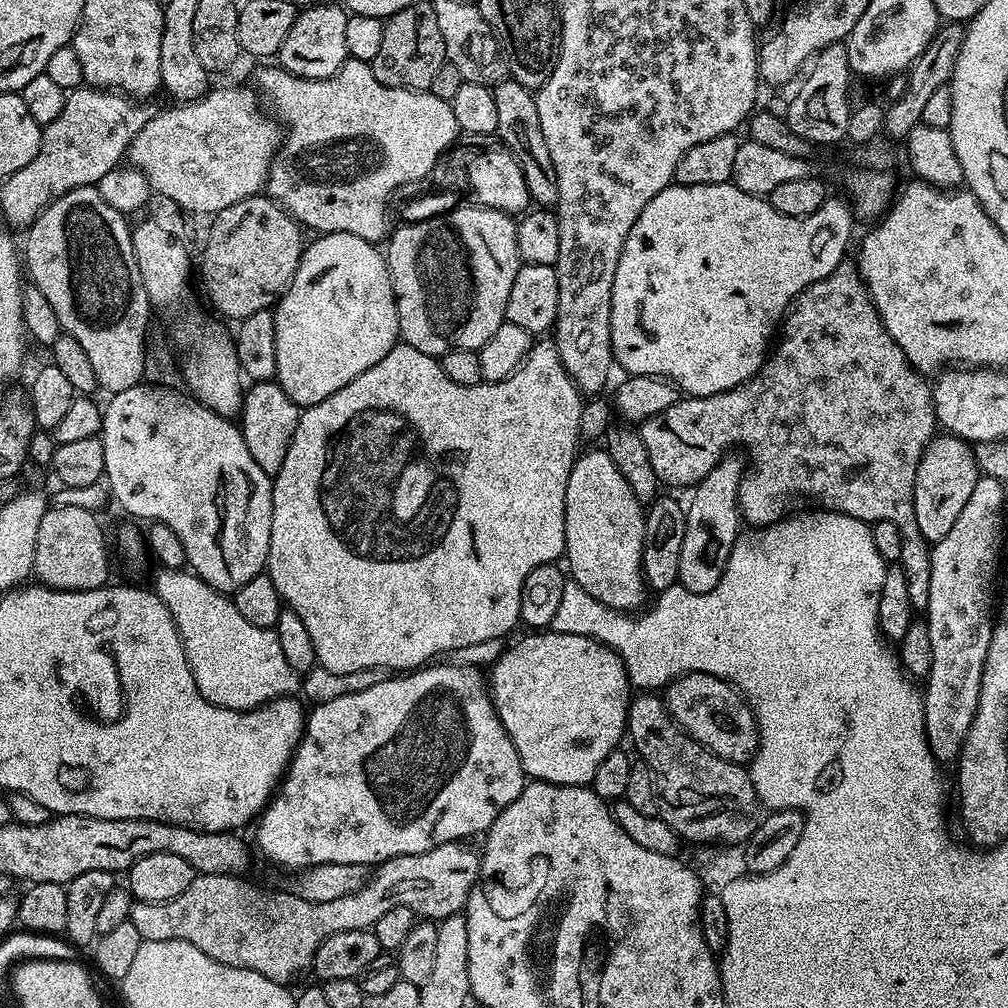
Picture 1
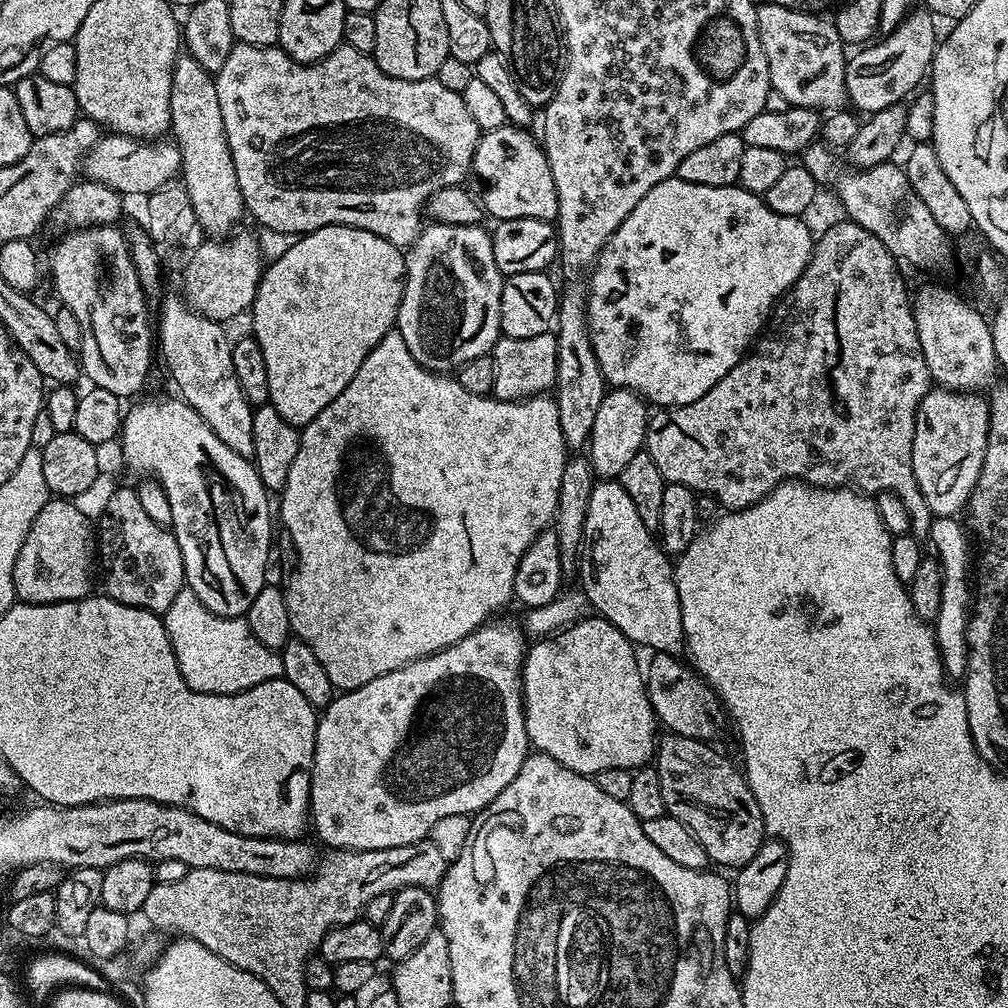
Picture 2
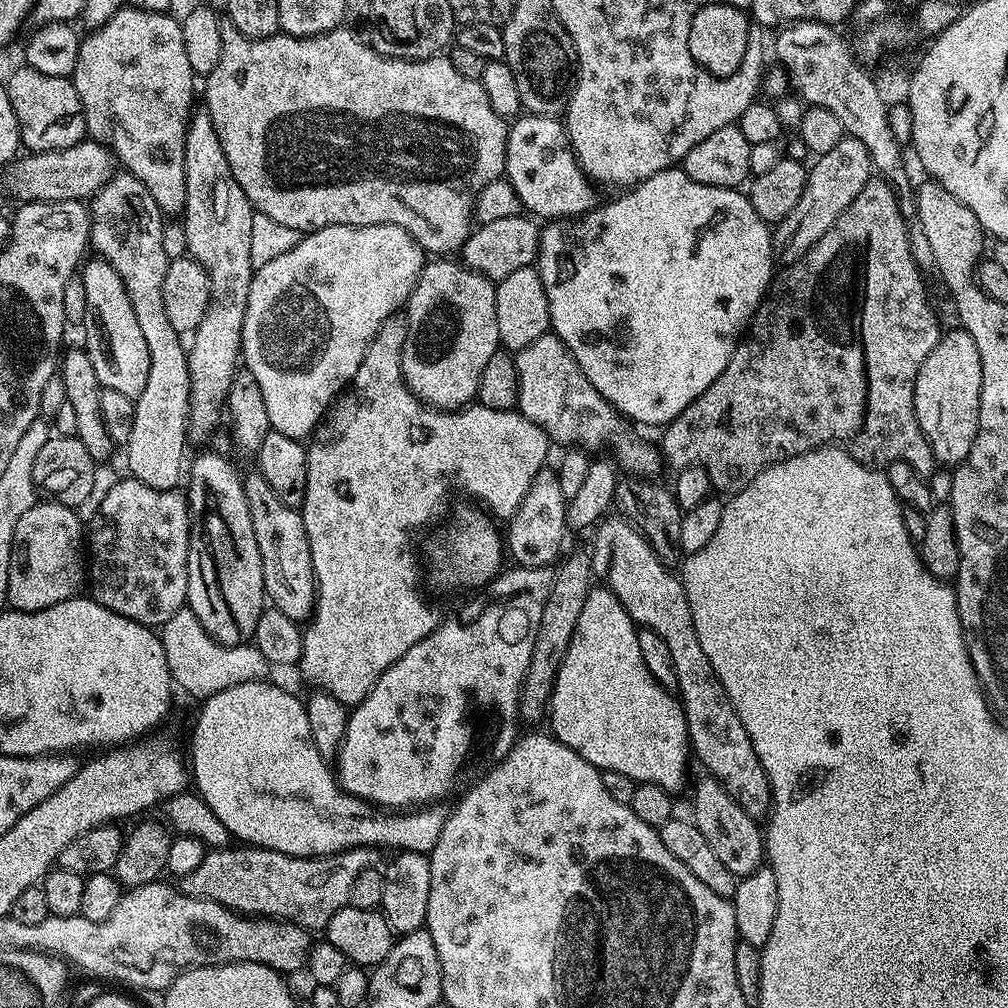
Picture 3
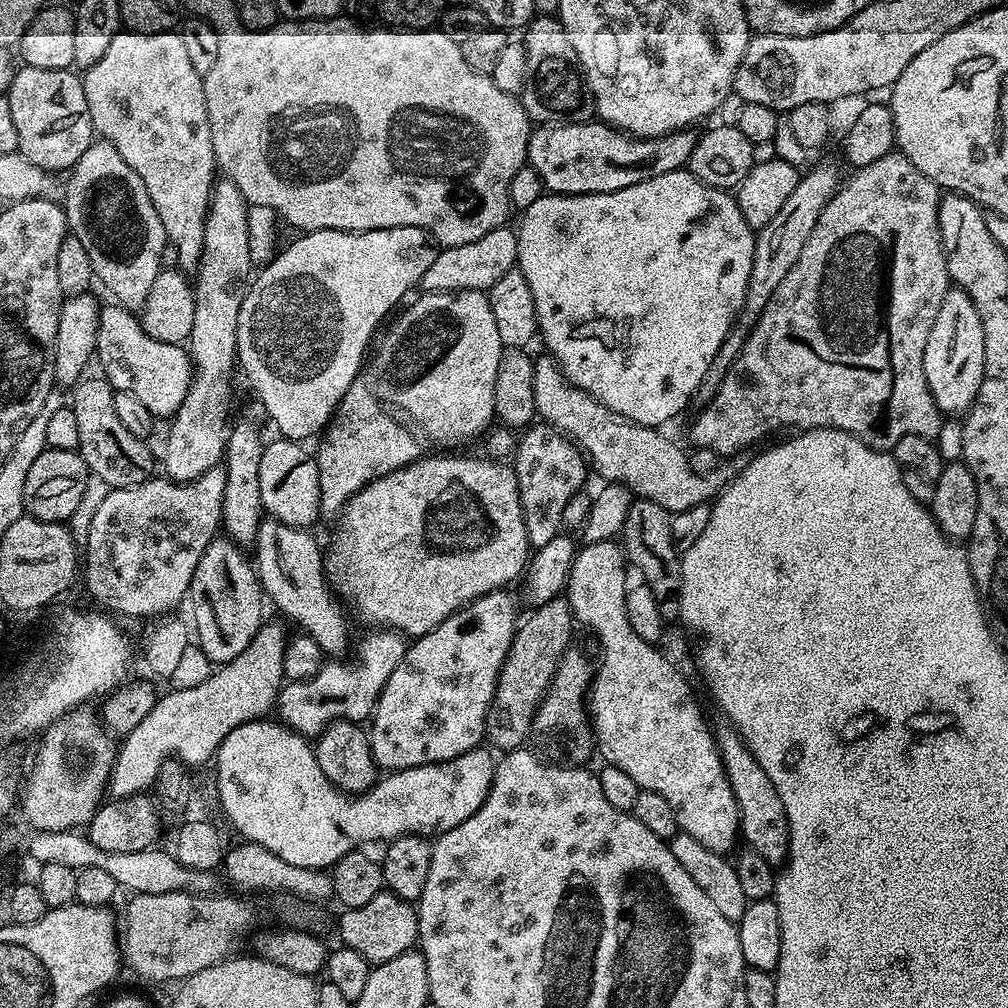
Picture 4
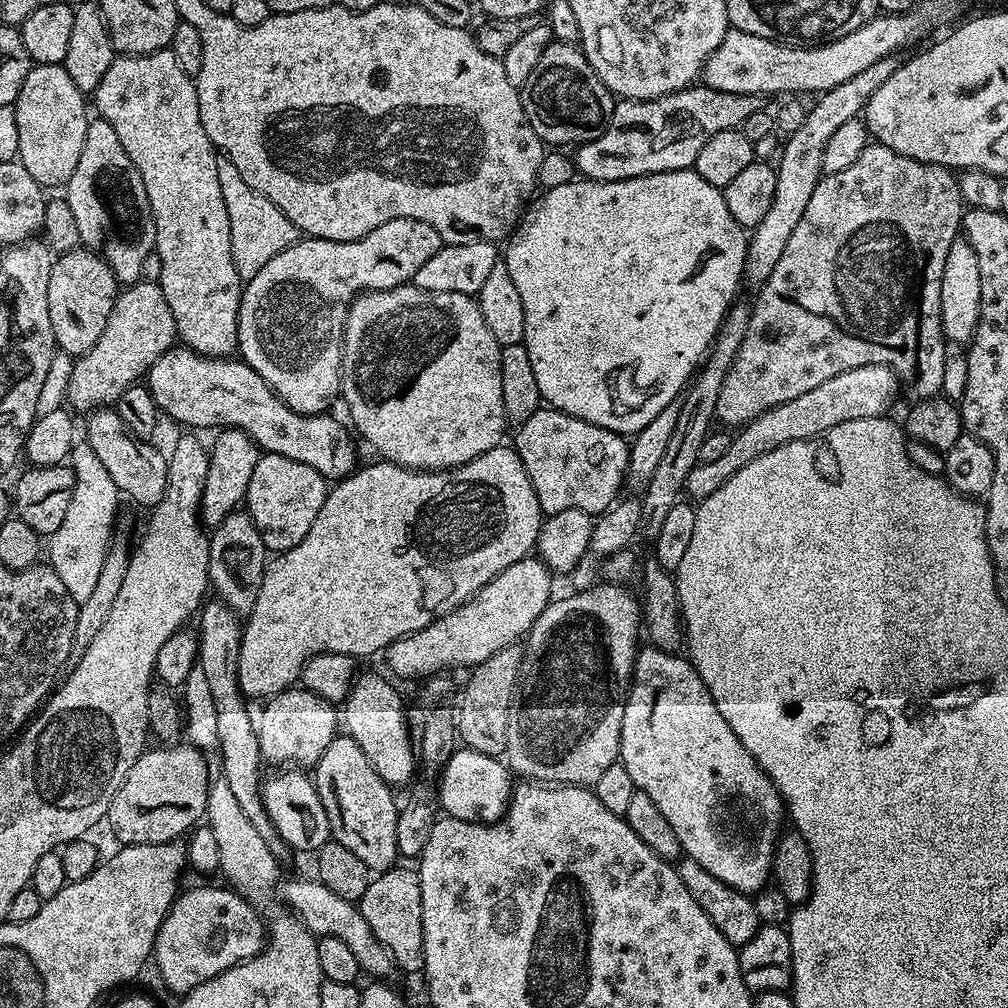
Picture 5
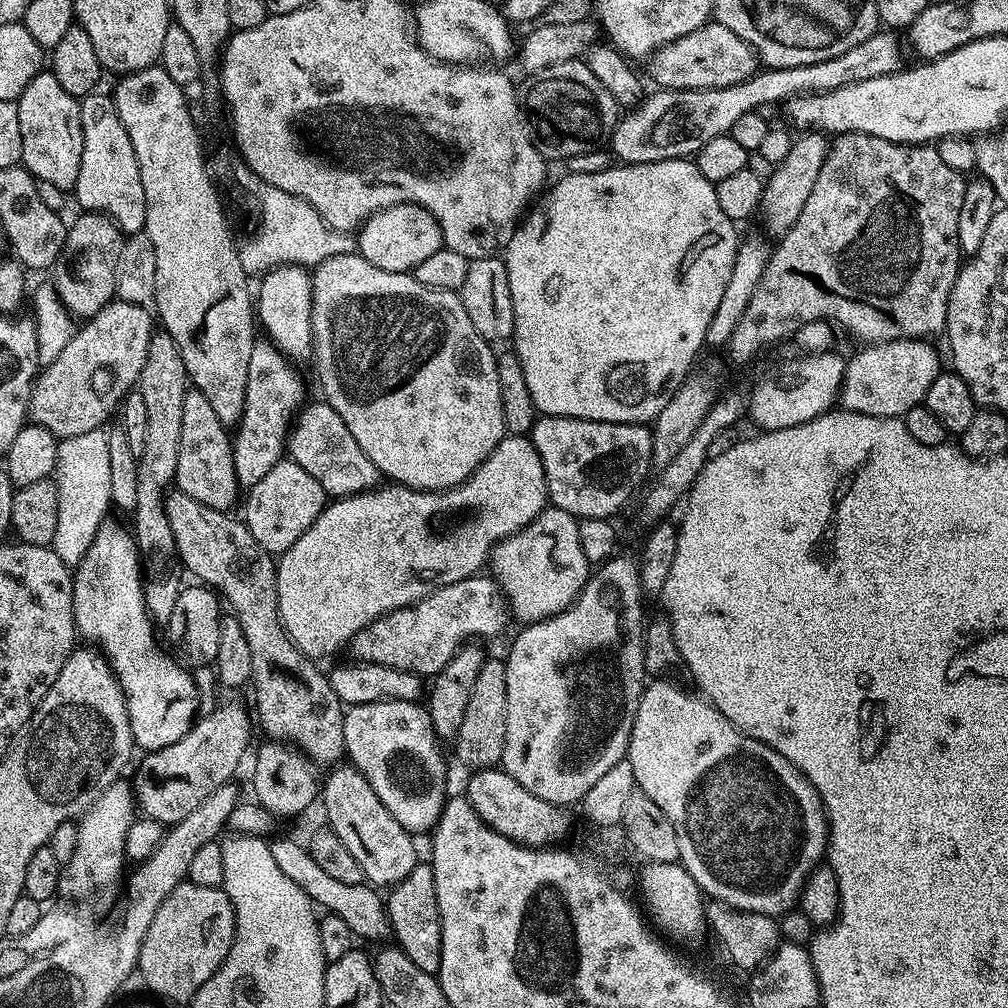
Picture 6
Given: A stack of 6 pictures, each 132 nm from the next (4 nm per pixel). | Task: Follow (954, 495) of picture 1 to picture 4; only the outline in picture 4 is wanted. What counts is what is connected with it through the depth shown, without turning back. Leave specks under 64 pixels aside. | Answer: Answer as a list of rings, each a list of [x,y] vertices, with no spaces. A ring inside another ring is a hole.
[[[949,287],[946,298],[938,310],[938,318],[934,318],[934,326],[930,330],[930,338],[926,338],[926,350],[924,351],[924,373],[930,394],[934,398],[941,413],[960,412],[967,413],[972,403],[976,400],[978,390],[982,386],[984,377],[984,327],[980,312],[972,297],[962,288]]]

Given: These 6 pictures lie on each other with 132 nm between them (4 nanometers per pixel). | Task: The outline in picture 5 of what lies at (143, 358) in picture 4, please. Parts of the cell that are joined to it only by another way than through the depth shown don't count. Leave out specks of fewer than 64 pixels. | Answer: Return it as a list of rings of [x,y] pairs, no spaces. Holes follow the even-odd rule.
[[[173,346],[169,352],[162,354],[162,358],[158,358],[158,362],[148,367],[146,386],[161,413],[167,419],[169,416],[170,419],[185,424],[188,427],[185,429],[212,428],[211,430],[216,430],[221,426],[237,428],[245,432],[256,443],[256,447],[264,452],[282,454],[286,458],[294,458],[294,462],[306,462],[306,466],[314,466],[318,474],[322,474],[332,482],[339,482],[345,476],[352,475],[358,467],[356,444],[352,441],[353,433],[347,427],[344,429],[332,417],[332,414],[303,416],[290,410],[290,406],[283,404],[280,397],[272,391],[271,386],[249,364],[244,363],[243,359],[200,356],[190,348]]]

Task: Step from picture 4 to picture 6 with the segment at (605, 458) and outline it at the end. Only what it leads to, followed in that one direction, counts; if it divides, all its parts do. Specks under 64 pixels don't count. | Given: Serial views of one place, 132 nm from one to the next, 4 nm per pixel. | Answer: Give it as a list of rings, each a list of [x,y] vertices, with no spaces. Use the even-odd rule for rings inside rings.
[[[885,340],[871,346],[861,347],[861,352],[853,360],[847,361],[844,370],[844,382],[840,386],[838,404],[845,413],[857,416],[894,416],[904,417],[912,407],[923,405],[926,390],[930,382],[938,378],[942,371],[940,356],[931,348],[931,343],[921,340]]]

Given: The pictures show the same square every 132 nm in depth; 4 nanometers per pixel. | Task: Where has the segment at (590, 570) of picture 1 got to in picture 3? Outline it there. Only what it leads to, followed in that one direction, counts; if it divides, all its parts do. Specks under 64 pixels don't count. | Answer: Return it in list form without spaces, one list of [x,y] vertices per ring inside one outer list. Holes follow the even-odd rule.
[[[609,514],[595,525],[592,536],[592,548],[590,547],[590,555],[592,557],[592,571],[597,577],[605,576],[606,586],[618,598],[618,602],[622,602],[622,606],[630,614],[630,618],[640,628],[649,628],[654,630],[654,634],[658,634],[658,638],[662,638],[666,642],[666,646],[670,650],[670,658],[674,658],[674,670],[676,671],[676,688],[678,689],[678,699],[680,705],[684,707],[684,717],[686,718],[686,726],[688,727],[688,739],[690,741],[691,751],[700,759],[700,764],[705,768],[707,775],[713,780],[717,780],[719,784],[726,790],[726,794],[730,794],[730,798],[734,798],[734,802],[738,802],[738,806],[742,806],[742,810],[746,810],[746,814],[757,818],[764,818],[771,813],[774,793],[770,782],[768,781],[768,770],[762,766],[760,761],[760,753],[754,750],[753,744],[750,742],[750,734],[746,734],[746,726],[742,726],[742,718],[738,718],[738,714],[734,710],[734,706],[730,702],[730,698],[726,694],[726,690],[722,686],[722,682],[718,682],[718,674],[714,674],[714,666],[710,666],[710,658],[706,658],[706,650],[704,642],[698,638],[698,630],[696,629],[696,617],[690,614],[690,602],[688,601],[688,590],[683,579],[680,580],[671,572],[669,565],[658,558],[658,554],[654,554],[652,547],[646,542],[644,537],[633,524],[629,524],[623,516],[619,514]]]

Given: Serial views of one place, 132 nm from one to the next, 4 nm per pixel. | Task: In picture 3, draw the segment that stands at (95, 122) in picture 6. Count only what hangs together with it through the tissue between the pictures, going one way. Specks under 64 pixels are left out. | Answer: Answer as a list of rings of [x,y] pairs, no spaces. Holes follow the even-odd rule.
[[[127,170],[117,171],[101,186],[95,196],[91,197],[90,215],[92,218],[91,251],[95,253],[99,259],[110,262],[110,266],[114,266],[114,270],[118,270],[118,278],[122,278],[122,286],[126,286],[126,294],[130,298],[130,306],[134,306],[134,318],[138,318],[138,326],[142,329],[142,339],[146,342],[146,350],[150,350],[150,374],[146,378],[146,386],[142,388],[142,394],[138,394],[134,398],[136,406],[134,410],[134,422],[130,426],[130,438],[126,445],[126,451],[128,451],[128,468],[132,471],[129,473],[131,479],[142,482],[154,490],[171,492],[181,487],[182,477],[186,472],[184,447],[187,446],[188,440],[190,441],[190,425],[188,423],[188,411],[190,410],[190,370],[188,369],[188,353],[186,351],[185,341],[180,341],[183,340],[181,333],[177,332],[175,326],[170,322],[170,318],[166,315],[166,302],[162,299],[162,282],[166,282],[166,270],[168,269],[169,262],[166,251],[162,248],[163,230],[166,225],[166,220],[159,206],[154,202],[154,198],[150,198],[150,190],[146,190],[146,186],[142,182],[138,182],[138,178],[134,178],[132,173]]]

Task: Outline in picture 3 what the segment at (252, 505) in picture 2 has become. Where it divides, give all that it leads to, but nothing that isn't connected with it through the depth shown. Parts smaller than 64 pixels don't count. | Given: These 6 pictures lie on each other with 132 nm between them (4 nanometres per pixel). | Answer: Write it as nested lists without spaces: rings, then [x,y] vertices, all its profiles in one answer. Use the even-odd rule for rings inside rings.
[[[204,452],[193,464],[191,461],[186,476],[186,499],[188,515],[192,518],[187,607],[198,614],[198,622],[202,622],[204,629],[218,642],[226,646],[249,643],[258,626],[258,618],[266,607],[266,597],[262,578],[262,554],[258,550],[258,538],[254,538],[254,522],[250,522],[250,506],[246,506],[241,473],[236,473],[235,466],[226,457],[219,456],[216,452]]]

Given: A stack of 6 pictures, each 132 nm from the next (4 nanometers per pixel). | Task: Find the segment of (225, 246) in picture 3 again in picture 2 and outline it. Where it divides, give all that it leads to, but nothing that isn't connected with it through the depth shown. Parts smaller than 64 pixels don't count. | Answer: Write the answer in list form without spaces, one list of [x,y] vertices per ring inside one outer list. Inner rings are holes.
[[[187,54],[177,56],[174,62],[170,118],[170,136],[180,149],[182,187],[193,204],[194,214],[209,237],[227,237],[237,227],[240,215],[245,215],[244,199],[242,190],[238,190],[238,174],[234,174],[234,158],[222,122],[222,106],[218,106],[215,75],[202,70],[202,65]]]

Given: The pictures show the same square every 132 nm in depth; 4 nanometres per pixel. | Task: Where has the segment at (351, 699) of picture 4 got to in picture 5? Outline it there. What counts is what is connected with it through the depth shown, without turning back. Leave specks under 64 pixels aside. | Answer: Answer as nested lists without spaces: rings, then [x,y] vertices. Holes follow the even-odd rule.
[[[293,686],[284,692],[271,697],[268,704],[258,712],[258,723],[255,725],[258,746],[260,747],[261,757],[276,766],[315,766],[318,758],[322,758],[326,746],[338,735],[338,708],[331,700],[324,700],[323,697],[313,692],[307,692],[302,686]]]

